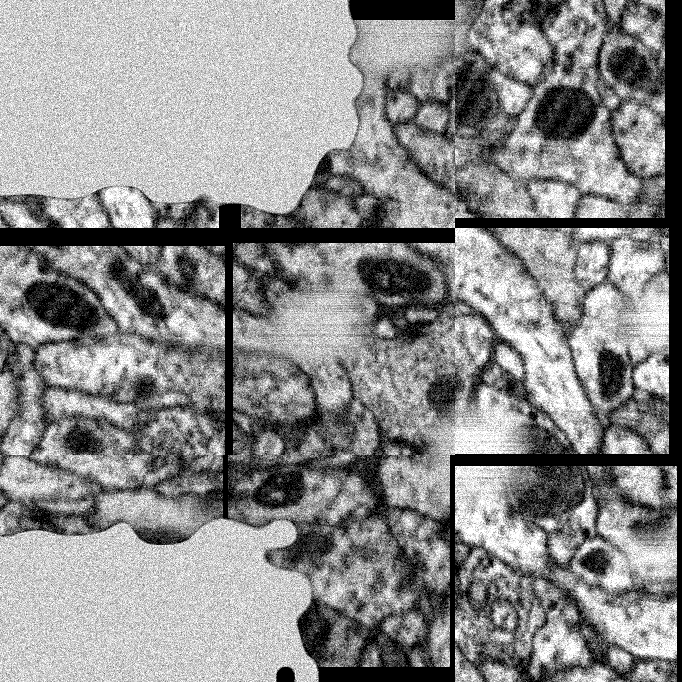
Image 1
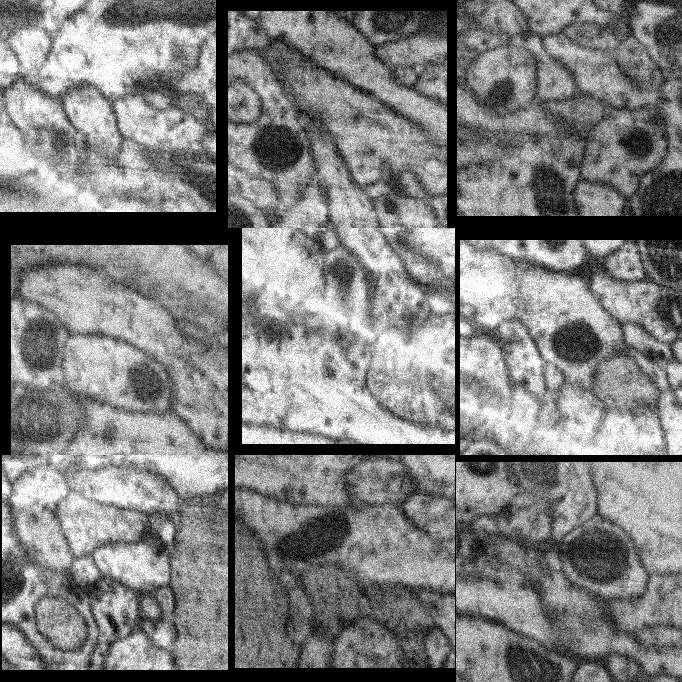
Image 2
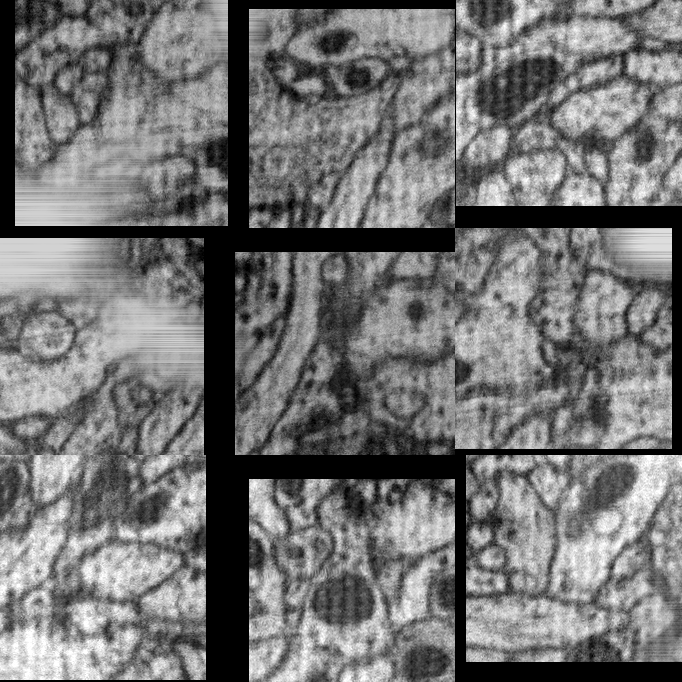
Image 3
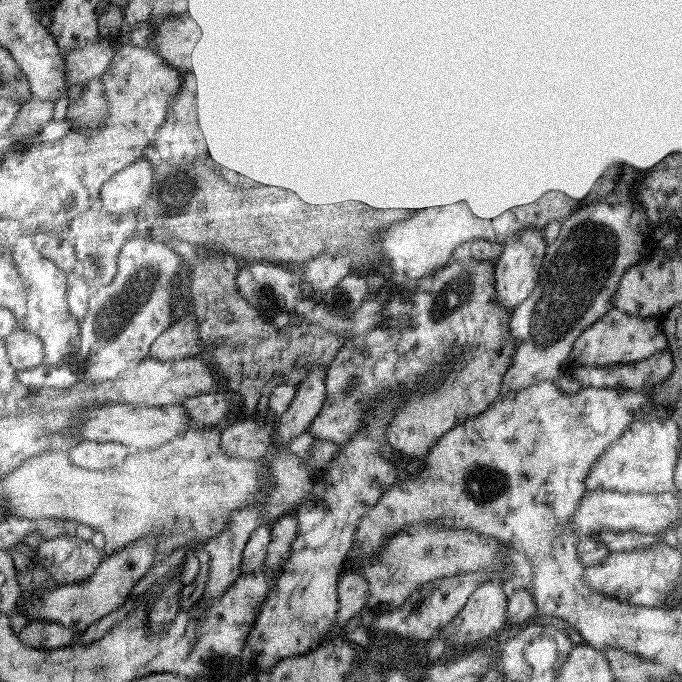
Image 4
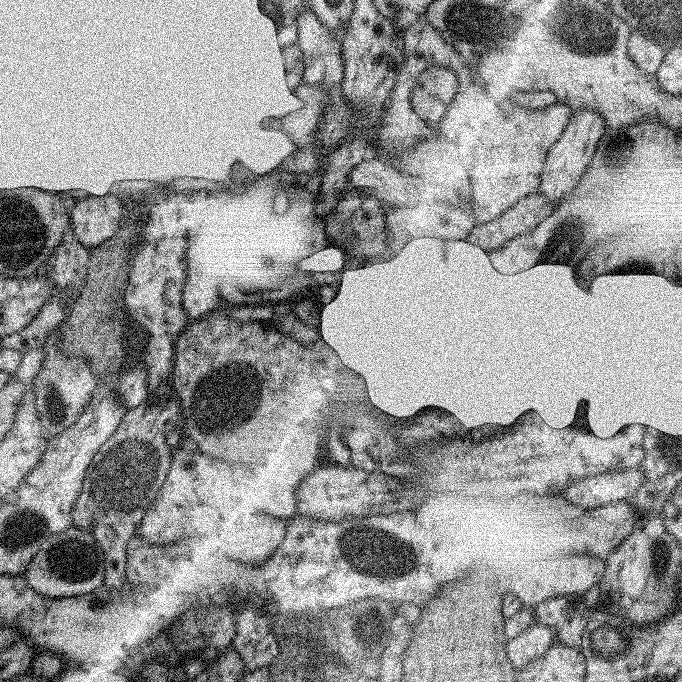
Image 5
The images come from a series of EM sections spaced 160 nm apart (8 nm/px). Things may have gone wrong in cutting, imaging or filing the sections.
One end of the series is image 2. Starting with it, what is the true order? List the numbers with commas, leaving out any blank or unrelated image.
2, 5, 1, 3, 4

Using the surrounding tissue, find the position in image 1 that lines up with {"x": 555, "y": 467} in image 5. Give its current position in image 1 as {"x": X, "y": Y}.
{"x": 127, "y": 464}

